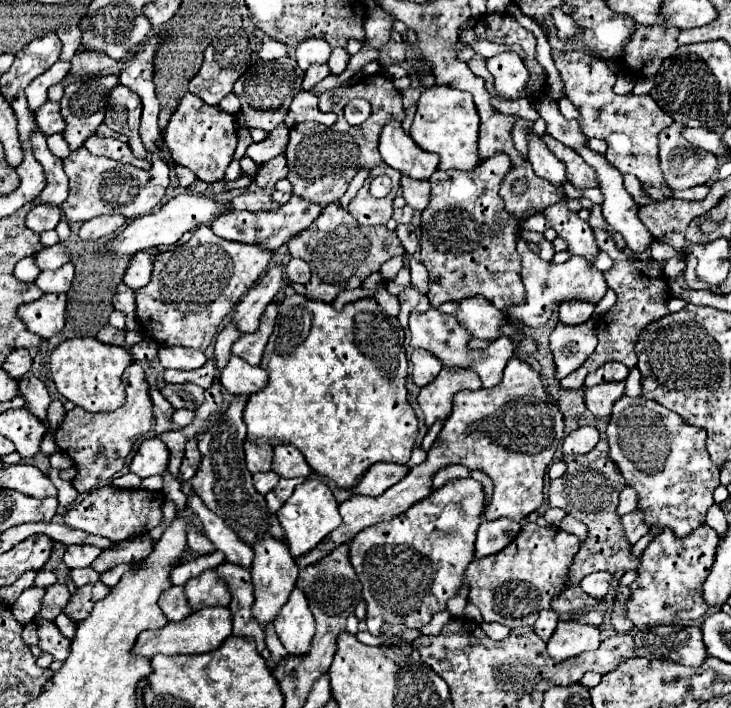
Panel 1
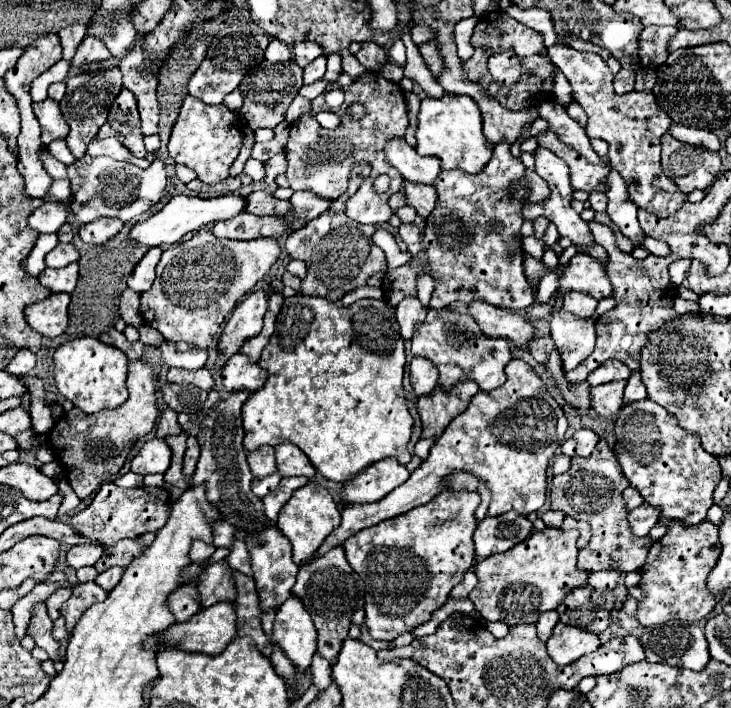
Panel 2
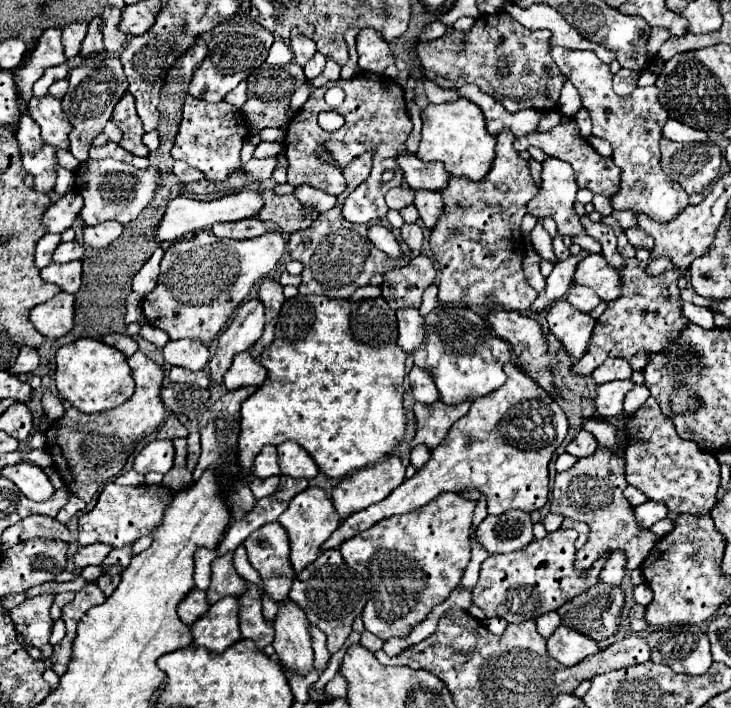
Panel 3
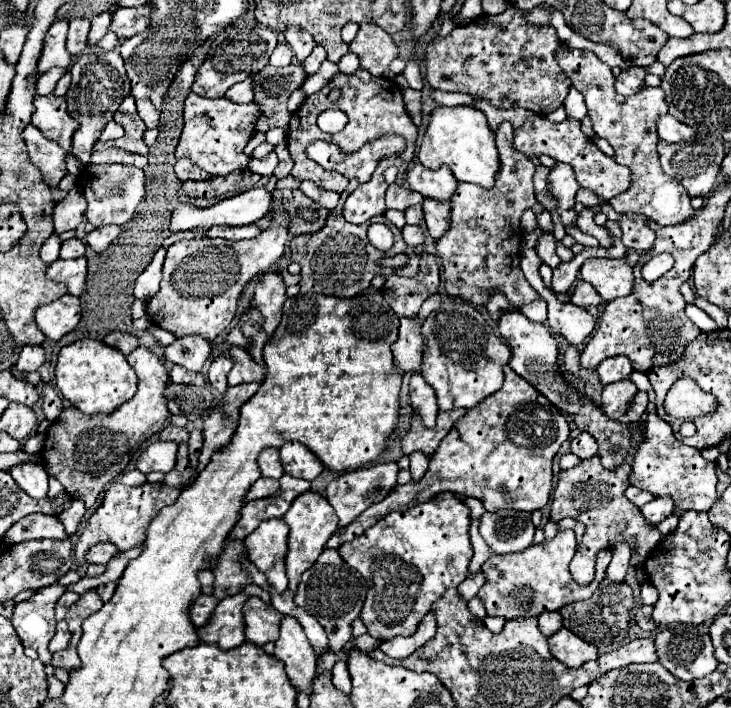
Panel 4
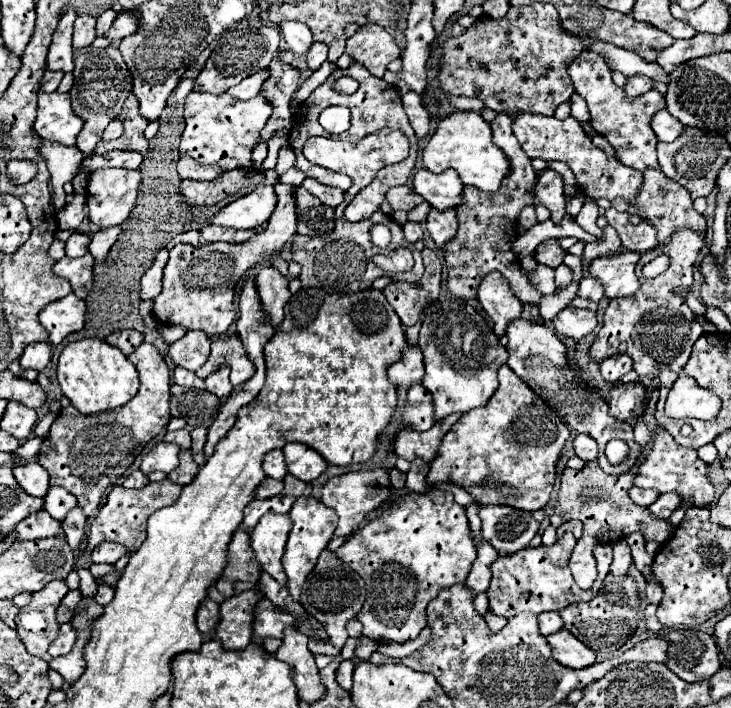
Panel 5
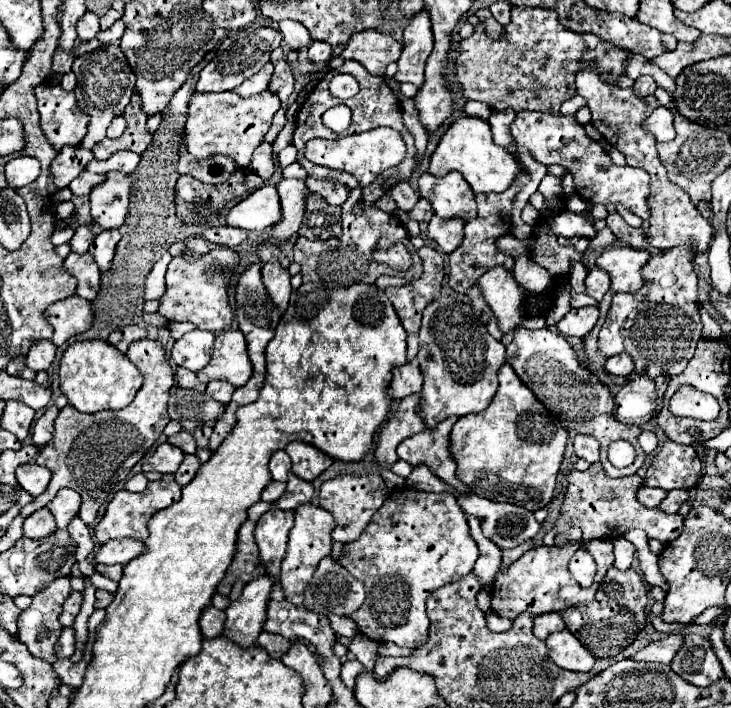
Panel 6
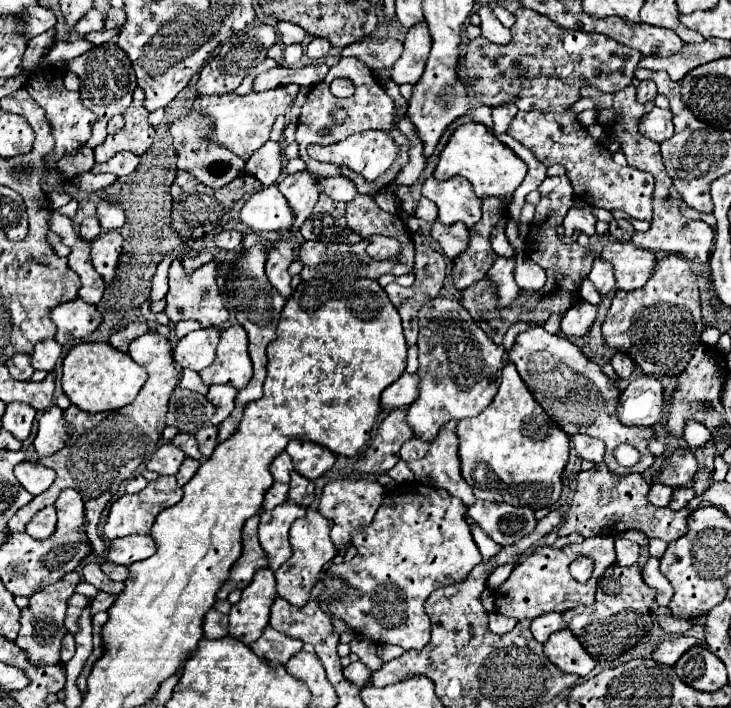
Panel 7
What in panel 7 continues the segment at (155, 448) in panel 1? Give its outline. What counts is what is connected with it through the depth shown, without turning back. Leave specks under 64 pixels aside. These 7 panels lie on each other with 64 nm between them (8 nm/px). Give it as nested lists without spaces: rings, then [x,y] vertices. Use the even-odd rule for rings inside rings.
[[[166,442],[156,450],[152,460],[146,464],[146,468],[154,470],[158,474],[176,474],[180,464],[184,462],[184,458],[186,458],[186,454],[180,448]]]

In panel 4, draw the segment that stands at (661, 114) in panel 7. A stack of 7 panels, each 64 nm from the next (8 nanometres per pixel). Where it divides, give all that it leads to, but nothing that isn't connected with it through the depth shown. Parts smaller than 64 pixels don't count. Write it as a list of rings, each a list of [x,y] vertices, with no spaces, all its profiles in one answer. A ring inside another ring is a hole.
[[[668,114],[658,118],[656,130],[658,130],[660,140],[664,140],[664,142],[680,142],[680,140],[688,140],[696,134],[686,124],[680,124],[678,120],[672,120],[672,116],[668,116]]]

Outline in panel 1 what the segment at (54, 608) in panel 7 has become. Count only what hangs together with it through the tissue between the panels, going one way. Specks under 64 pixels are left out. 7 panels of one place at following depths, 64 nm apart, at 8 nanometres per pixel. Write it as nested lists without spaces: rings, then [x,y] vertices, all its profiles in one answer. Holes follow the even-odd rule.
[[[36,618],[34,622],[36,622],[38,638],[40,638],[38,646],[40,646],[44,652],[52,654],[54,660],[64,662],[66,656],[68,656],[70,640],[64,638],[64,636],[58,632],[58,628],[56,628],[54,622],[50,622],[50,620],[40,620],[40,618]]]

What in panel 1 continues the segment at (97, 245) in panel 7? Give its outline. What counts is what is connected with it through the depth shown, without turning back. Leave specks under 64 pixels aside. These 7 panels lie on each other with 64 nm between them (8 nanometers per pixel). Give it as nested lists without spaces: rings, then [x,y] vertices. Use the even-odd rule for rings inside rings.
[[[98,216],[96,220],[88,220],[80,228],[82,240],[98,240],[104,238],[126,224],[124,216]]]

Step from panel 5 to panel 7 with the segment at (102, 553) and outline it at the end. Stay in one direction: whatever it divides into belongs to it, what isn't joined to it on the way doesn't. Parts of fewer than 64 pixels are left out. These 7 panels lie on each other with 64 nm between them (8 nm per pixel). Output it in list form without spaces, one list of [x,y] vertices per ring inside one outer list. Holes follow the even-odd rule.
[[[132,534],[112,540],[106,552],[106,560],[114,564],[130,566],[132,562],[150,558],[154,552],[156,552],[156,544],[150,534]]]

